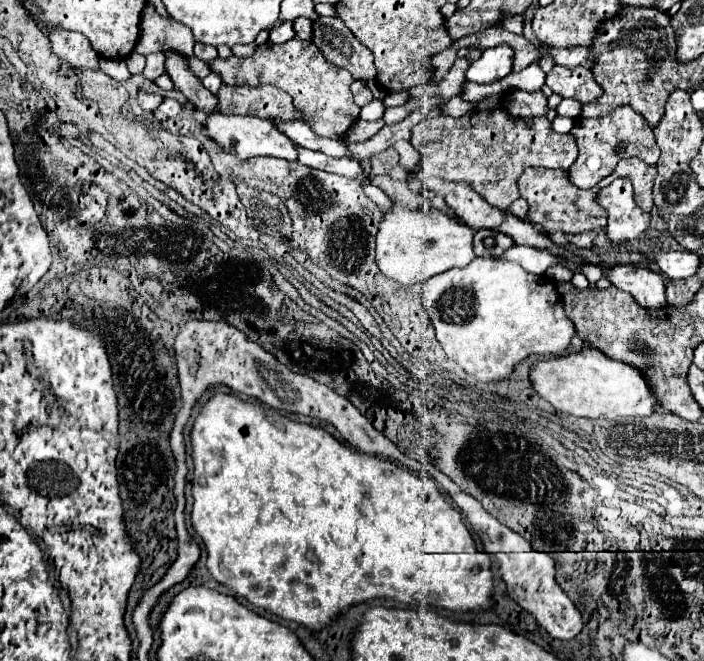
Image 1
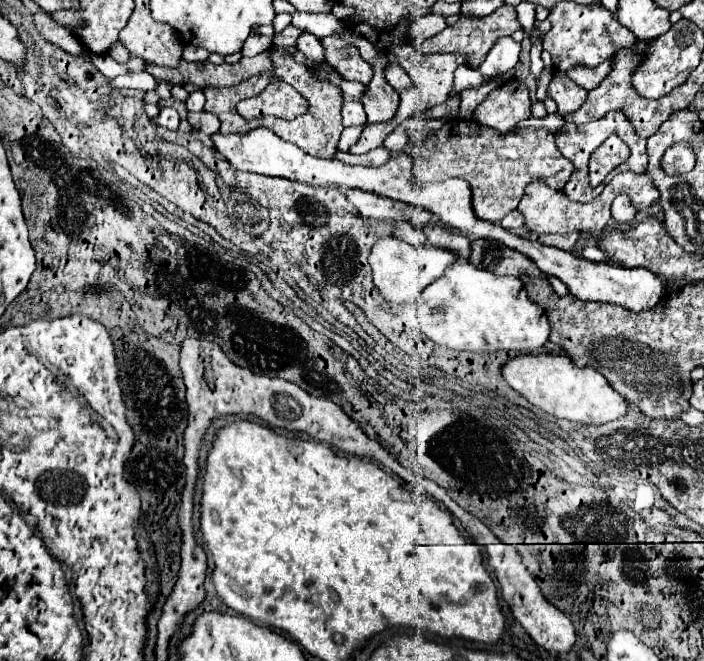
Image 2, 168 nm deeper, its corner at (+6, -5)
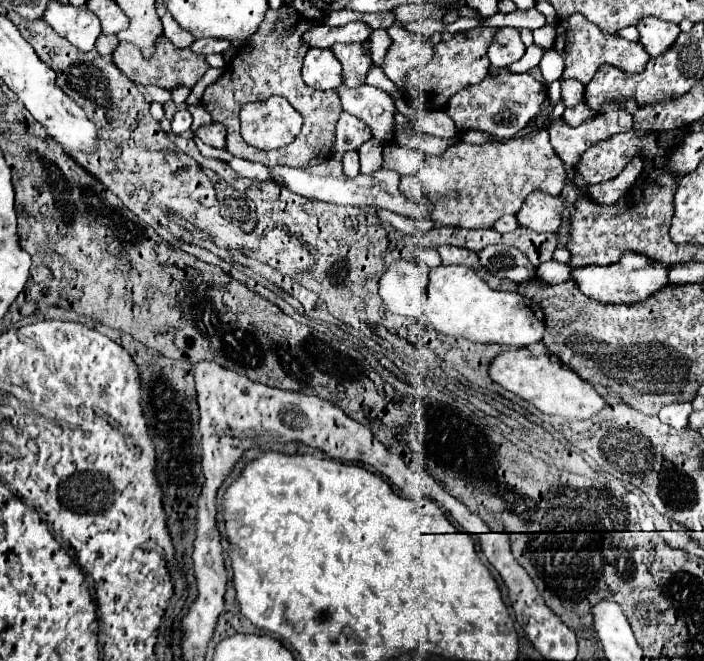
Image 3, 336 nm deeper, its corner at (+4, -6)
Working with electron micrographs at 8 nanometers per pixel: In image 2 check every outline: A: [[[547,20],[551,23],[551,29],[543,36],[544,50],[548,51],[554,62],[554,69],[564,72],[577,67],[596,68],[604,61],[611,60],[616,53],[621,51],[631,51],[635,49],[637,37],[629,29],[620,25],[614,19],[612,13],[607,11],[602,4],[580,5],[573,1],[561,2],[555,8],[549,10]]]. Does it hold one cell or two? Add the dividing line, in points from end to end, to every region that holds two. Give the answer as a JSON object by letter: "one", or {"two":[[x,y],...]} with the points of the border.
{"A":"one"}

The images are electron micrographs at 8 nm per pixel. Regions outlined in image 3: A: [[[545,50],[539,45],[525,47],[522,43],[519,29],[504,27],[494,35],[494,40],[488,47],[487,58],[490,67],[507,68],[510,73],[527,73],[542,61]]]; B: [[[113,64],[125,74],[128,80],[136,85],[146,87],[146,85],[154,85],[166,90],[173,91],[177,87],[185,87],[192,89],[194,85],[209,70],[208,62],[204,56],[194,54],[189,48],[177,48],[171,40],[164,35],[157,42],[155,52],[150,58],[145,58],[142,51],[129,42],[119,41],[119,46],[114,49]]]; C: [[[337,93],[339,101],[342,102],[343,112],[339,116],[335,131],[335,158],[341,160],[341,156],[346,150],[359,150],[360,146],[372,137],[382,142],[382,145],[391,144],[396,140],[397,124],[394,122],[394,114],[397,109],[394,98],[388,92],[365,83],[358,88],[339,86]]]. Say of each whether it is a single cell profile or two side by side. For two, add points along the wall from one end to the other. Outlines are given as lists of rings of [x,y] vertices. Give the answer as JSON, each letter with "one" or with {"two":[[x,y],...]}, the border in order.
{"A":{"two":[[525,47],[524,53],[506,67]]},"B":"one","C":{"two":[[343,111],[345,110],[361,119],[369,127],[373,136]]}}

